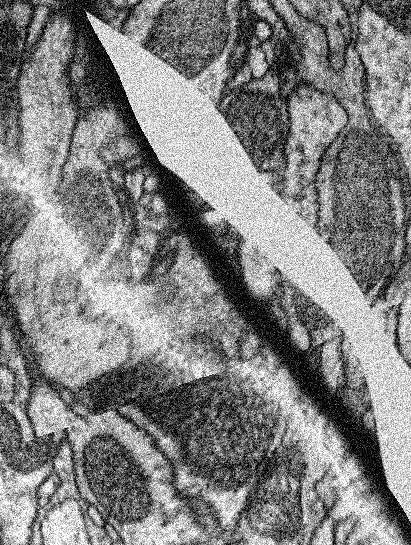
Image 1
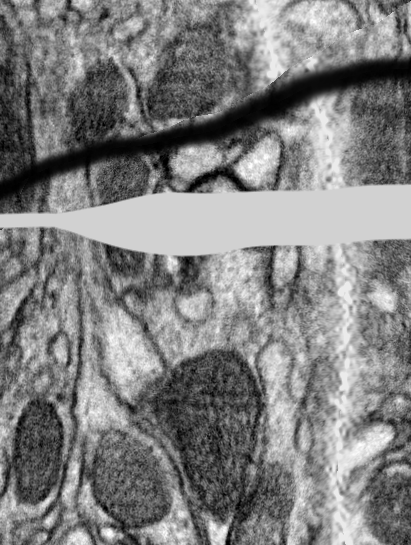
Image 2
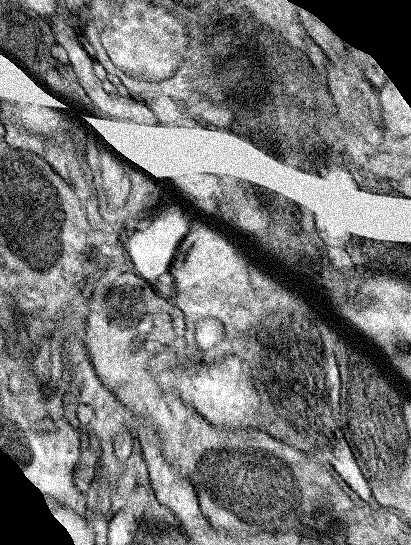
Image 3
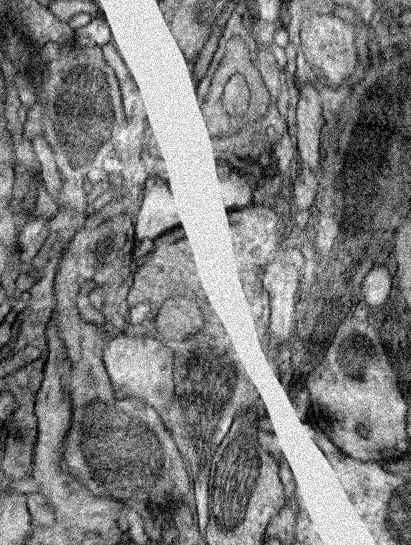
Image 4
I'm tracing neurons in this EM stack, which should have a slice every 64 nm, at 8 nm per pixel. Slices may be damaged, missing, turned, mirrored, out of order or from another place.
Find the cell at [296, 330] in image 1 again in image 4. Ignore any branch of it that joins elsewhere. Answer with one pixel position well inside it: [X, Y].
[375, 285]

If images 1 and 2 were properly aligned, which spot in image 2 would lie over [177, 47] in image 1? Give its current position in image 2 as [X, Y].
[182, 80]

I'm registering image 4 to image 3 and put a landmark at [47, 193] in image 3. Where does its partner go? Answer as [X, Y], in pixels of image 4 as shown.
[105, 111]

